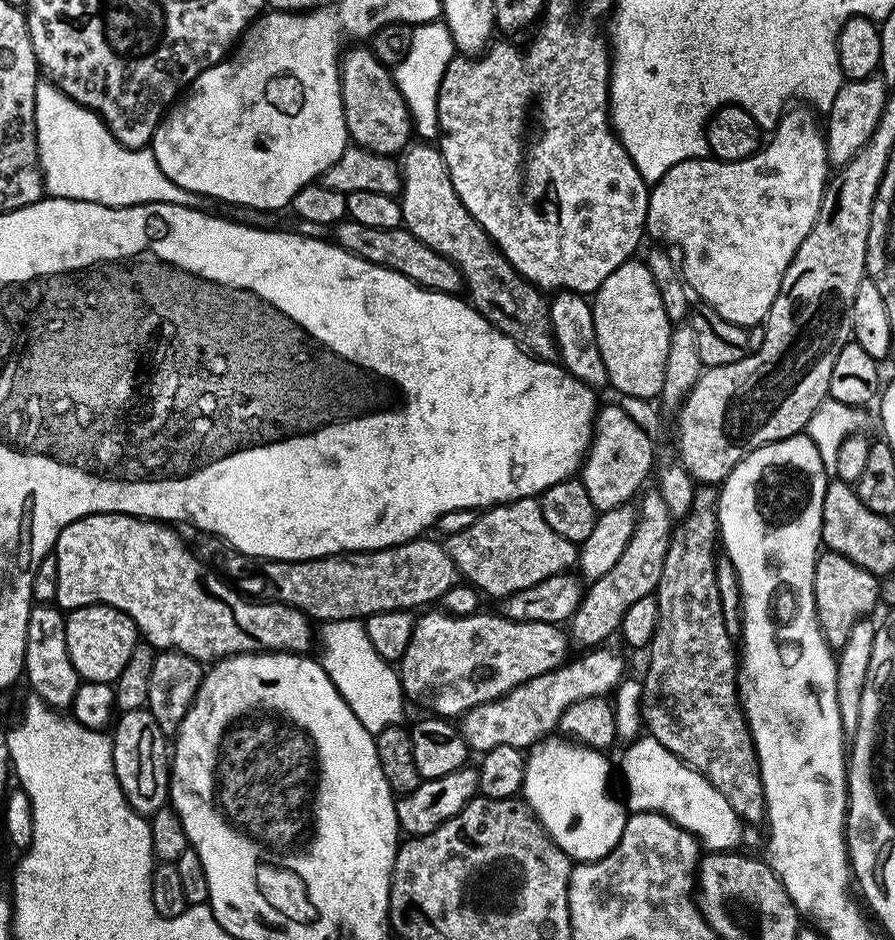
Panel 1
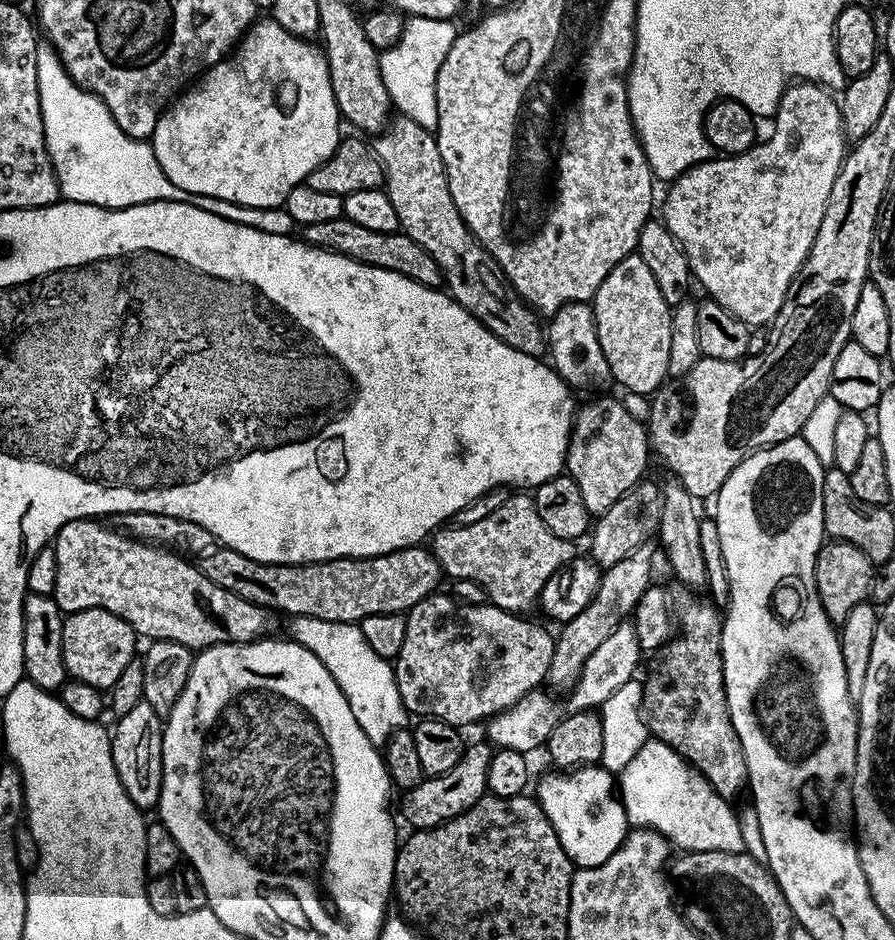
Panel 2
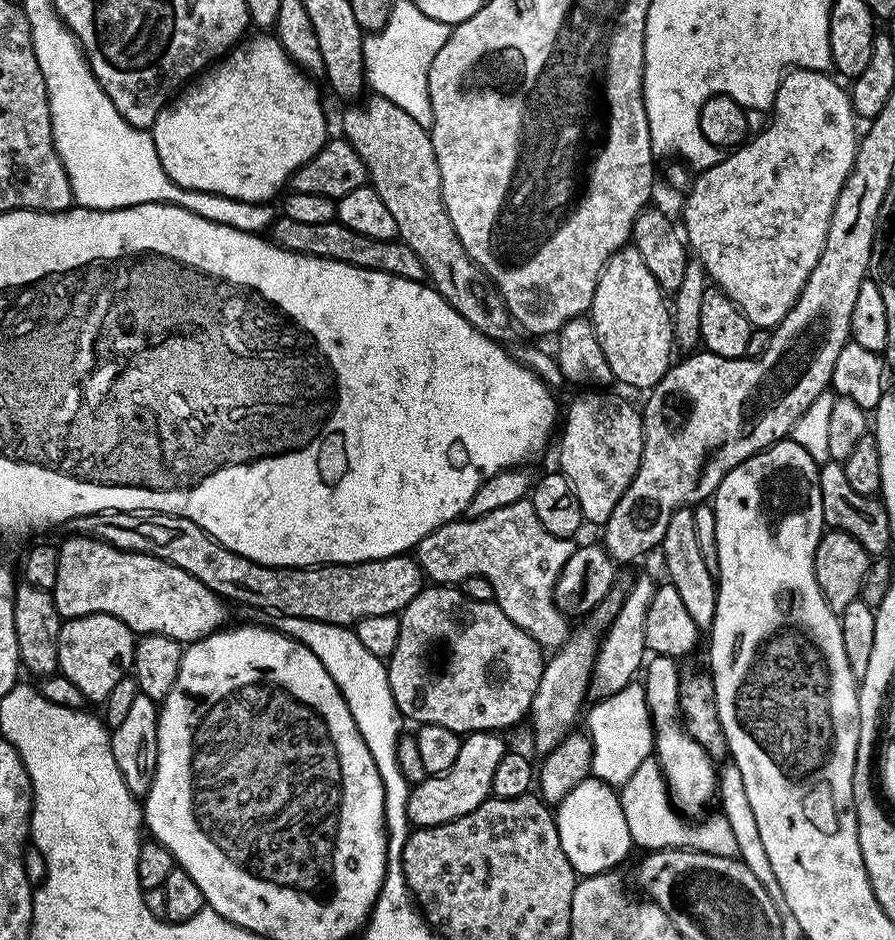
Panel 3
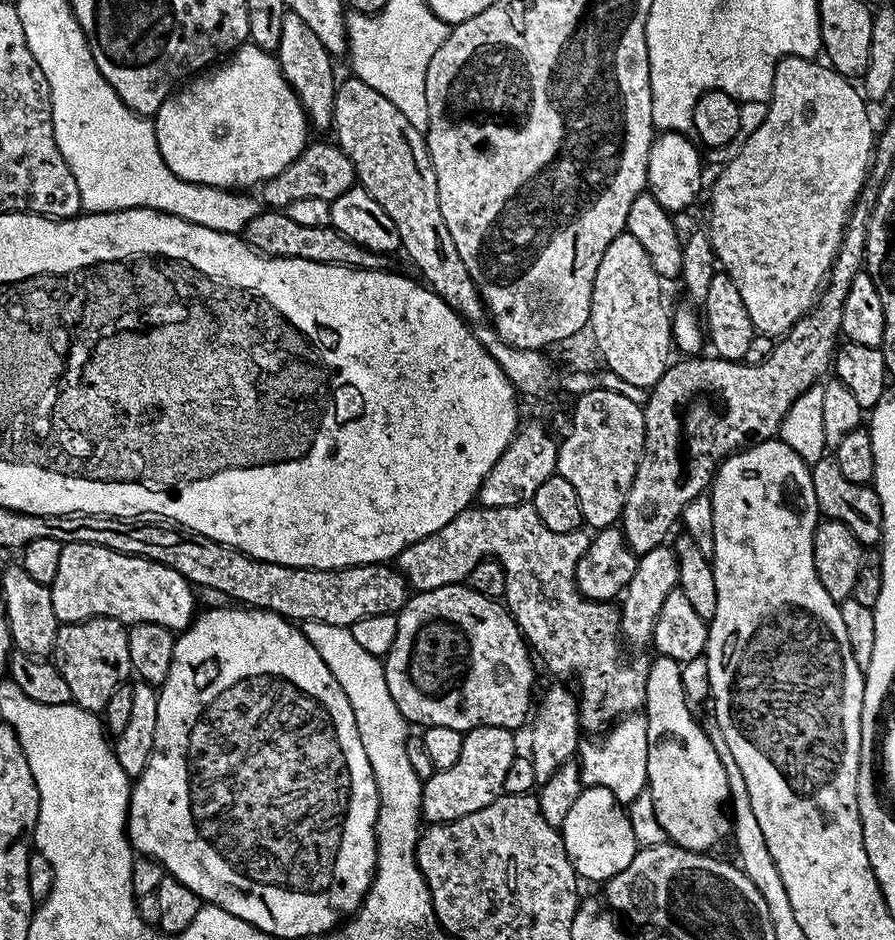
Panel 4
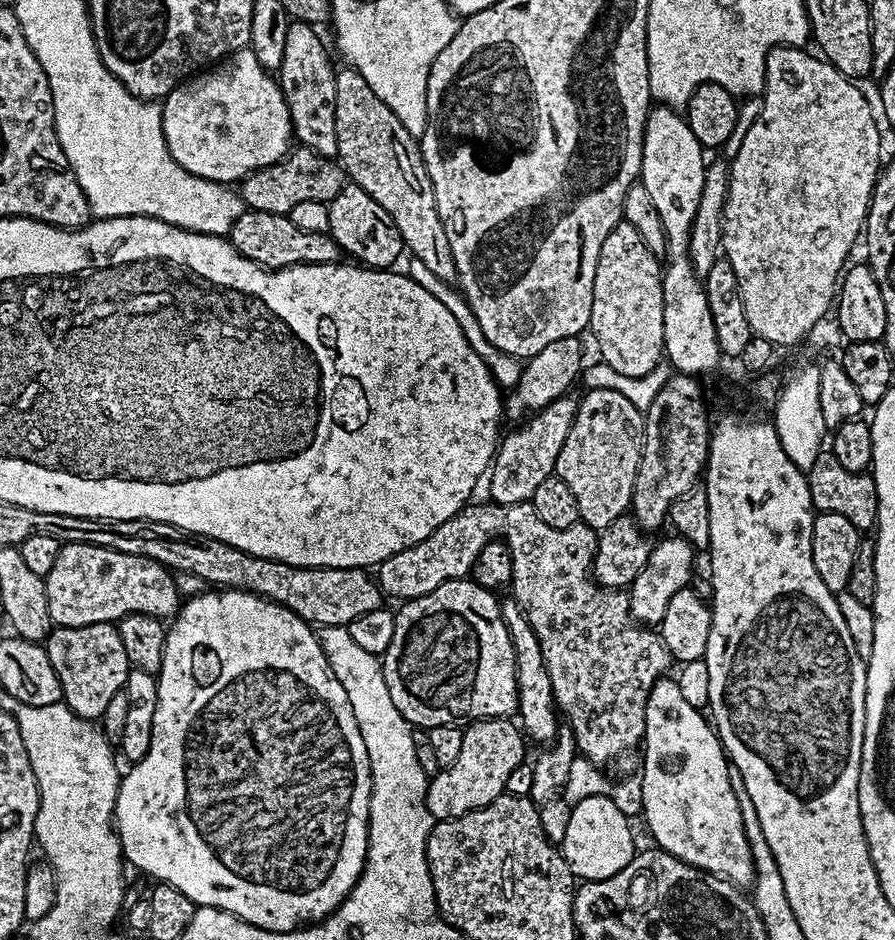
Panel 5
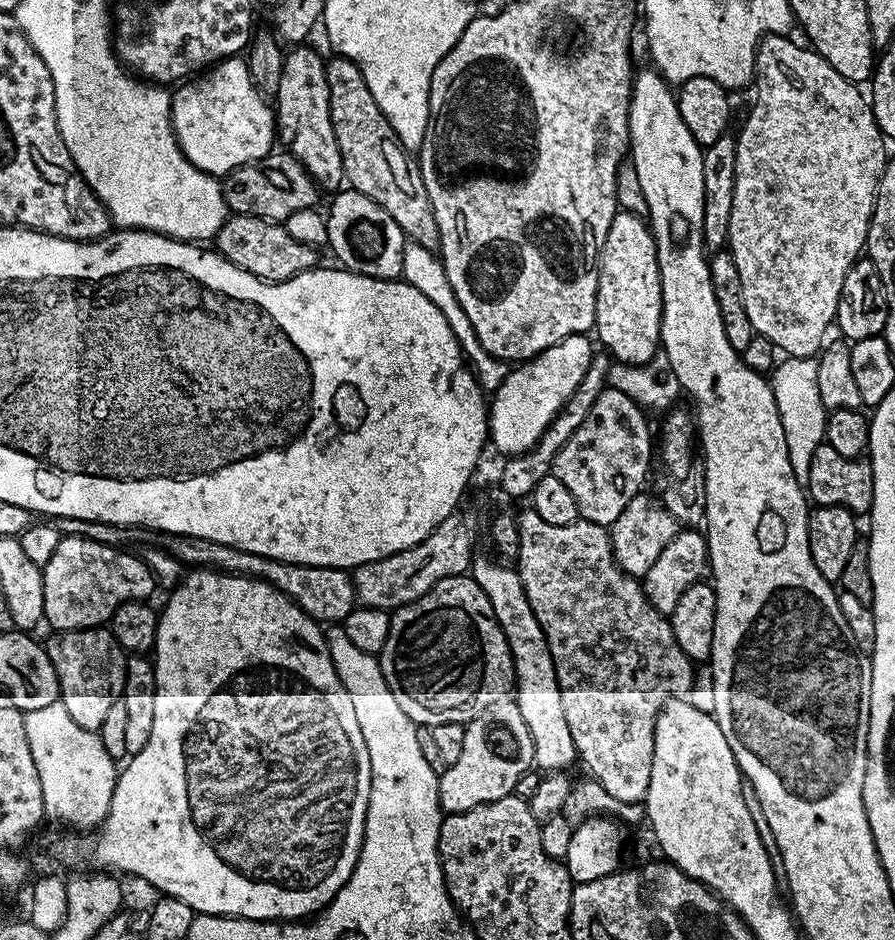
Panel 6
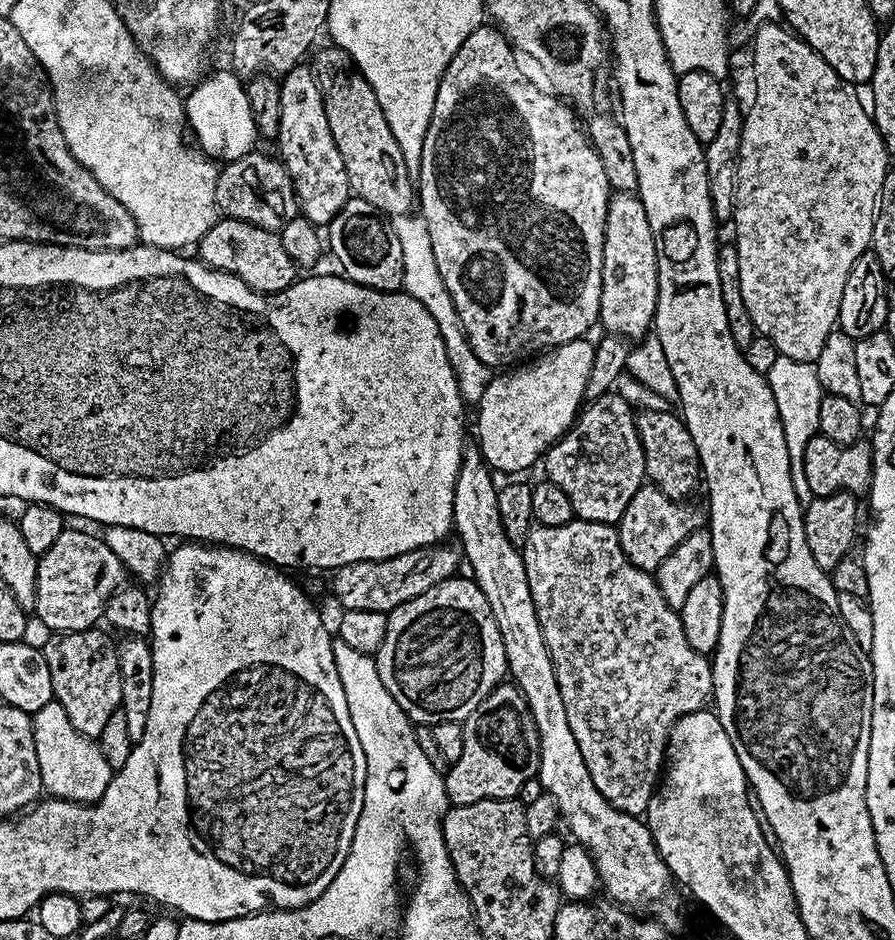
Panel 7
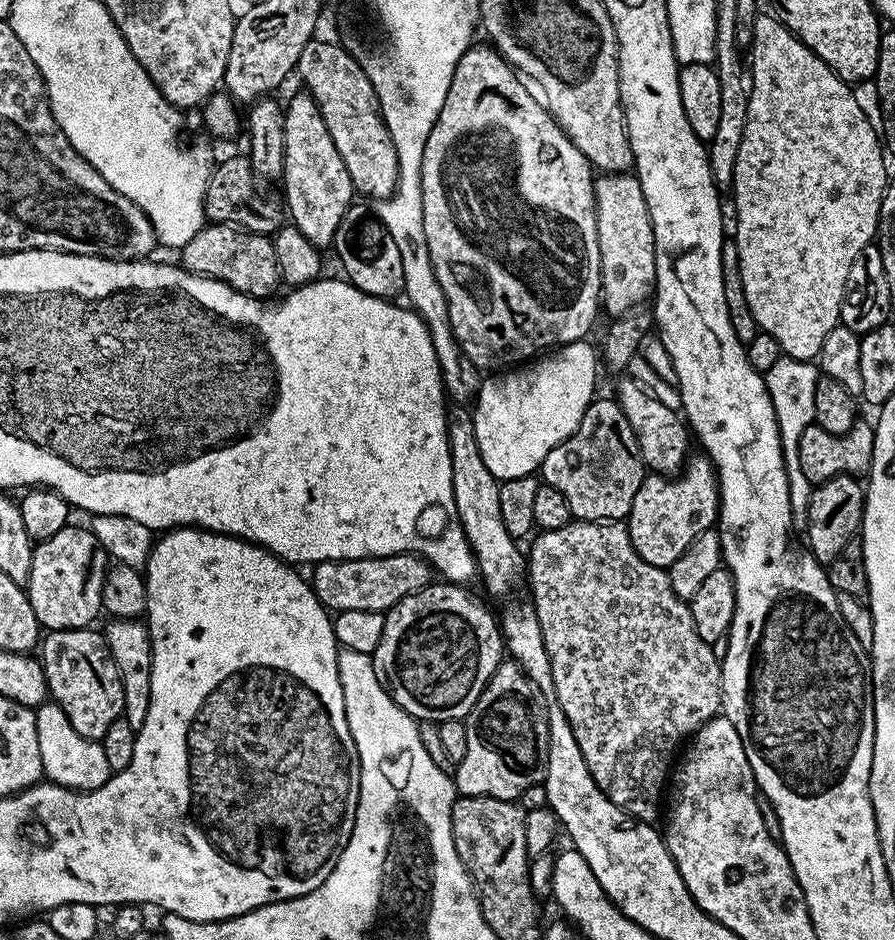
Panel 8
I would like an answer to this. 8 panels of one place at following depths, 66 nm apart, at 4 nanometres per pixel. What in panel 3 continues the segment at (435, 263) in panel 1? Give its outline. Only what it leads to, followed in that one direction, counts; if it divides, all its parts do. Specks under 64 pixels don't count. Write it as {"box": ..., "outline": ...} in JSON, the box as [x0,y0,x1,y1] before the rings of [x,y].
{"box":[270,215,426,281],"outline":[[[281,215],[270,229],[270,239],[272,243],[280,248],[285,248],[287,252],[297,252],[303,256],[337,260],[343,264],[407,280],[423,281],[426,276],[418,254],[414,254],[414,250],[410,250],[410,246],[406,246],[403,240],[399,238],[395,240],[366,238],[366,234],[358,234],[358,230],[350,230],[350,226],[340,223],[337,219],[330,222],[307,223],[294,222],[294,218]]]}

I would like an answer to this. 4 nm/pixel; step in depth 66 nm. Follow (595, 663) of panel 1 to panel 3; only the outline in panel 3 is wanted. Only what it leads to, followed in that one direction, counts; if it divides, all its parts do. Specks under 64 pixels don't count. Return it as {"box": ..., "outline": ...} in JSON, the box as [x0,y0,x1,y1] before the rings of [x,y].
{"box":[590,576,657,698],"outline":[[[640,576],[629,587],[624,596],[622,610],[608,625],[598,644],[596,666],[592,669],[590,692],[593,697],[603,698],[622,690],[637,679],[646,660],[646,610],[650,610],[650,602],[654,598],[657,581],[648,576]]]}

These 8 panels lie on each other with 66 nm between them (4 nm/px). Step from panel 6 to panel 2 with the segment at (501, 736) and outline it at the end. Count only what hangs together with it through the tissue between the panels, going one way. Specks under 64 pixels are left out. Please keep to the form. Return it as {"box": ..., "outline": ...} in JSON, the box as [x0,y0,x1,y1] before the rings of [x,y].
{"box":[403,742,493,830],"outline":[[[487,742],[469,743],[454,770],[446,770],[446,774],[441,776],[429,776],[418,786],[407,789],[403,793],[405,822],[413,824],[411,827],[416,830],[433,828],[470,810],[470,806],[478,803],[488,792],[488,771],[493,751],[493,745]]]}

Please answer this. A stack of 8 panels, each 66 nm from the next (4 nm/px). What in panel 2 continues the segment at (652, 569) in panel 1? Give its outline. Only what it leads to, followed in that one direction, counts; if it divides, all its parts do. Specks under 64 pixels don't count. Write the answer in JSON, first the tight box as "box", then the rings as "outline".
{"box":[547,543,654,690],"outline":[[[651,543],[643,544],[626,558],[622,558],[622,562],[614,562],[614,566],[603,569],[598,590],[594,598],[590,598],[590,606],[586,606],[586,610],[582,610],[578,618],[563,621],[561,628],[564,629],[560,636],[558,632],[555,637],[554,658],[550,662],[547,678],[549,685],[553,684],[556,688],[564,688],[563,690],[572,689],[580,681],[586,658],[590,658],[590,654],[594,654],[594,650],[598,650],[598,646],[602,646],[602,642],[606,642],[606,638],[610,638],[610,634],[614,634],[614,630],[618,630],[618,626],[635,612],[642,594],[646,594],[646,590],[654,584],[652,547]]]}

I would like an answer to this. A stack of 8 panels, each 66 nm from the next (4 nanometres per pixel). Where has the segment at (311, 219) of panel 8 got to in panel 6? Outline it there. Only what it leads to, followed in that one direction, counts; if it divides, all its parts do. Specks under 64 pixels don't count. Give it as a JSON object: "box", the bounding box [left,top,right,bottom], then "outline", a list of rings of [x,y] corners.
{"box":[274,46,345,190],"outline":[[[296,46],[284,57],[282,66],[282,82],[278,82],[278,90],[274,97],[274,115],[276,117],[276,131],[278,140],[287,151],[292,153],[298,162],[312,175],[321,189],[332,188],[336,190],[345,183],[342,154],[338,150],[338,142],[334,138],[334,126],[330,118],[330,86],[326,86],[325,57],[320,57],[308,46]]]}

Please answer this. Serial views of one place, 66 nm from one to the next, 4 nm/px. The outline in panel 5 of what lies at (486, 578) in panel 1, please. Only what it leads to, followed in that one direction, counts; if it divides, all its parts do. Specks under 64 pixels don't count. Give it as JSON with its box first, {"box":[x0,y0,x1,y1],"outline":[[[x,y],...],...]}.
{"box":[374,502,674,766],"outline":[[[531,502],[516,505],[476,503],[465,504],[454,518],[442,522],[442,526],[422,538],[422,542],[406,546],[406,550],[398,550],[398,554],[390,554],[390,558],[383,560],[374,572],[381,593],[385,597],[393,596],[396,602],[403,602],[430,594],[430,590],[438,590],[442,582],[465,579],[478,558],[478,550],[492,540],[503,540],[514,562],[511,599],[526,614],[530,626],[534,626],[534,634],[538,634],[556,706],[563,719],[564,716],[568,719],[567,727],[576,740],[577,753],[596,765],[607,766],[611,760],[627,752],[635,748],[637,751],[644,738],[644,719],[651,688],[669,671],[668,667],[673,667],[674,661],[659,631],[636,623],[627,591],[602,588],[596,583],[592,575],[592,560],[596,556],[597,529],[581,522],[566,530],[554,530],[554,526],[546,526],[546,522],[538,518]]]}

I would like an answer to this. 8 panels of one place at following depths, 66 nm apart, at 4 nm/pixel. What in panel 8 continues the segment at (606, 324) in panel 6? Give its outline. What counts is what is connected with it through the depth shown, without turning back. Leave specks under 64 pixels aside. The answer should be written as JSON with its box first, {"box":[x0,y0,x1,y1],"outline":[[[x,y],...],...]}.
{"box":[595,172,656,318],"outline":[[[609,172],[597,175],[595,181],[602,308],[609,312],[609,317],[615,318],[643,305],[653,295],[656,286],[654,230],[636,175]]]}

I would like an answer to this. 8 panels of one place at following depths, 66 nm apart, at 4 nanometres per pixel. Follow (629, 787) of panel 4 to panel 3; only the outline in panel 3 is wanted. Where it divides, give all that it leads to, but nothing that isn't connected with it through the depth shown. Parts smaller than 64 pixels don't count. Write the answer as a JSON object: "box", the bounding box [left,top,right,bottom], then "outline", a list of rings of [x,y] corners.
{"box":[586,680,655,788],"outline":[[[635,680],[622,690],[594,703],[586,712],[588,735],[593,746],[591,775],[612,787],[620,788],[638,770],[638,766],[653,755],[655,749],[655,732],[647,706],[646,688],[641,681]]]}

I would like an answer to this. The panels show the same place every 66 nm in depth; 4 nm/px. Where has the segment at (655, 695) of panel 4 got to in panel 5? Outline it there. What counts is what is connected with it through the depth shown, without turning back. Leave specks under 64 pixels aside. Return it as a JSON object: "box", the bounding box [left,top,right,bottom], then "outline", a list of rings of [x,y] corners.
{"box":[638,676,756,889],"outline":[[[663,676],[655,686],[651,688],[650,698],[647,699],[646,718],[644,719],[644,738],[642,741],[642,753],[644,752],[644,769],[638,772],[640,788],[642,792],[641,806],[642,820],[648,823],[648,828],[652,831],[655,847],[663,852],[674,854],[682,862],[686,862],[695,868],[701,868],[704,872],[715,872],[722,879],[730,881],[737,888],[747,889],[756,879],[756,867],[754,858],[750,850],[750,842],[746,838],[746,830],[742,826],[742,810],[738,810],[738,798],[734,798],[734,786],[730,786],[730,761],[724,751],[719,736],[716,735],[715,727],[709,719],[700,714],[699,710],[688,700],[681,686],[670,676]]]}

